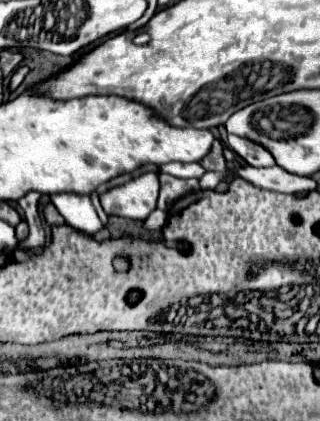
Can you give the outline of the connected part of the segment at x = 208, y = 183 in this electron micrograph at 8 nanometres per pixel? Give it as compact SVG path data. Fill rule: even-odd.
M208 171L208 173L206 173L202 179L200 179L200 187L202 187L202 189L216 189L216 185L218 185L220 181L224 181L228 173L230 173L230 171L226 171L226 173Z

